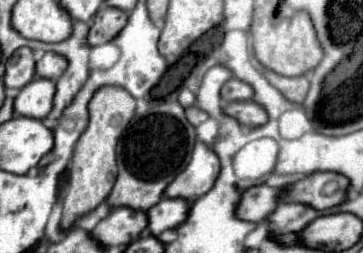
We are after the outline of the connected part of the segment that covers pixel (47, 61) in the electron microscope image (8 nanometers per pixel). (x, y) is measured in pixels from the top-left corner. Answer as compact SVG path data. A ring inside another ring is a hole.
M45 52L45 56L35 64L35 74L39 78L55 80L55 78L59 78L59 74L63 74L65 68L67 68L67 62L63 56L53 54L53 52Z

